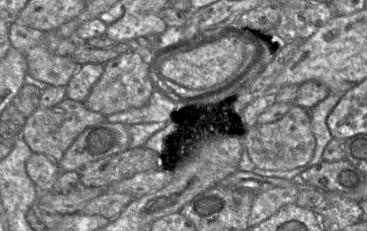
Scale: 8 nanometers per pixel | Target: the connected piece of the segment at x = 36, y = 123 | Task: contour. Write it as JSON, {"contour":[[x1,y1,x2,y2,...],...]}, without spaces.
{"contour":[[65,98,53,107,37,108,26,118,21,137,33,153,44,154,59,164,65,151,85,129,104,122,107,122,106,116,87,109,82,102]]}

